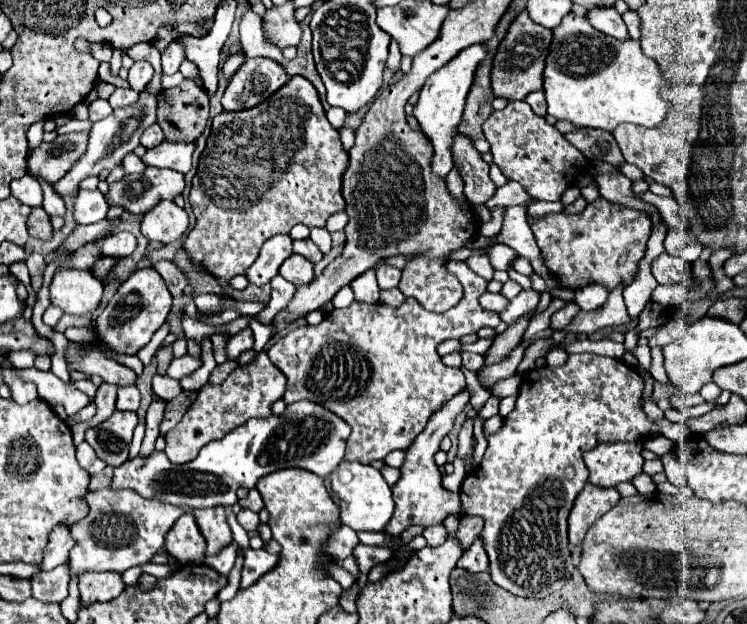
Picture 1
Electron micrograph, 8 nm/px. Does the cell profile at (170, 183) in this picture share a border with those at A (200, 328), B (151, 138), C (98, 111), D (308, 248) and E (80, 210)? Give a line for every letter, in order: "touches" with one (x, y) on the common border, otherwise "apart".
A: apart
B: apart
C: apart
D: apart
E: touches (105, 201)

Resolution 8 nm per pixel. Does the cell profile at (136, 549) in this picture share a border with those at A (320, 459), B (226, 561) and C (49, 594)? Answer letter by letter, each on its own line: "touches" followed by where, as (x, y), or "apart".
A: touches (148, 497)
B: apart
C: touches (68, 569)

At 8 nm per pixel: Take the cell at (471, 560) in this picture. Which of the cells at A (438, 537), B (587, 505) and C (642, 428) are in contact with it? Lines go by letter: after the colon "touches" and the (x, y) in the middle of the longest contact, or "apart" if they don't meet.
A: apart
B: apart
C: touches (485, 552)

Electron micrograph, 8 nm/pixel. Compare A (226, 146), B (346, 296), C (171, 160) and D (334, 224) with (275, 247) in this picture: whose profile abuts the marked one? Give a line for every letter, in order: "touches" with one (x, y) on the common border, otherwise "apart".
A: touches (262, 246)
B: apart
C: apart
D: apart

